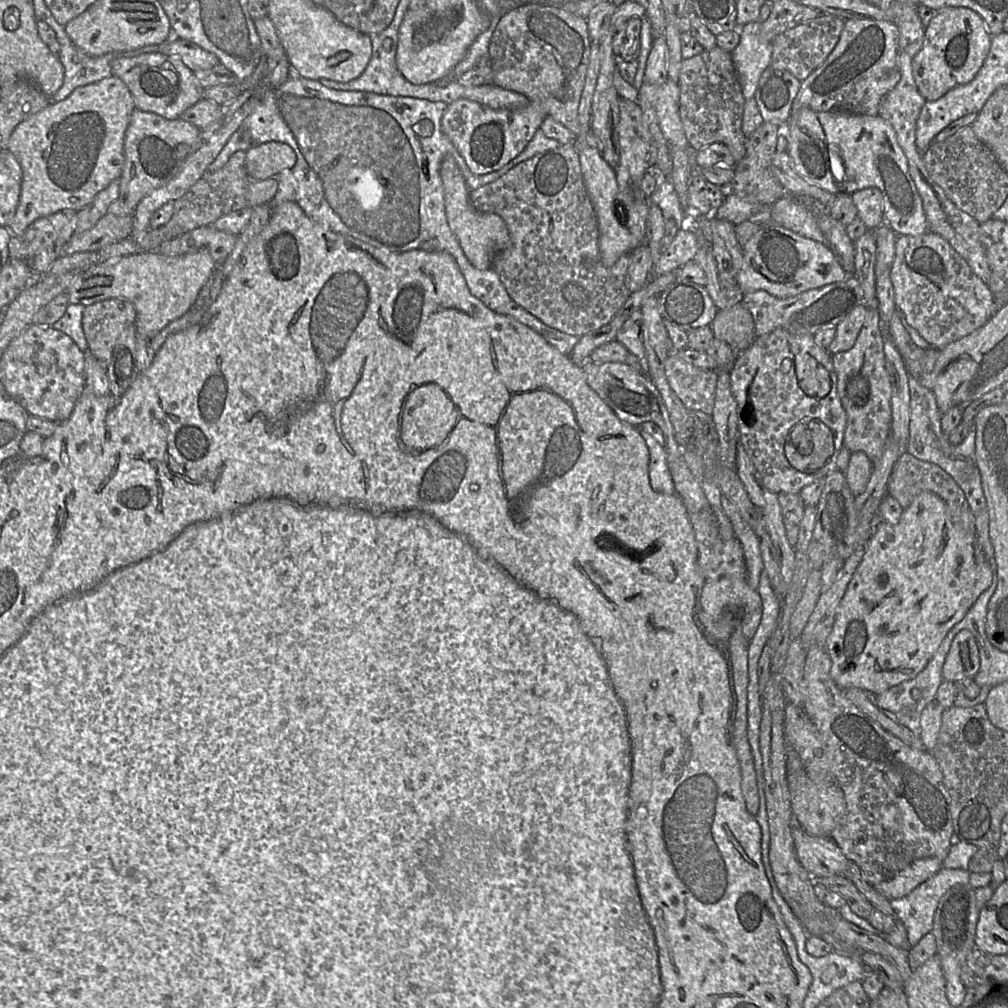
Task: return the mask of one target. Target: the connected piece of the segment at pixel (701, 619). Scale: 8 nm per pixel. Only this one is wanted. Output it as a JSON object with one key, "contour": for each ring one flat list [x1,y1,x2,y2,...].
{"contour":[[723,576,703,585,698,598,696,618,711,641,728,641,738,628,743,630,746,638,752,638,761,621,762,609,759,598,751,591,752,587,745,576]]}

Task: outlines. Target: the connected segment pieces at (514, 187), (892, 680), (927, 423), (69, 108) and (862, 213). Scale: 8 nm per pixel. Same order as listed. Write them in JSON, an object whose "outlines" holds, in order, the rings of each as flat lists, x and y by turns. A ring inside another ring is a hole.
{"outlines":[[[560,145,556,149,539,154,516,165,496,181,470,190,469,199,478,211,496,214,505,222,509,236,508,246,496,255,493,261,493,269,498,274,511,299,535,315,544,325,570,335,583,337,610,323,632,294,625,285,625,278,632,255,622,255,611,267,604,266,601,261,597,216,584,185,579,151,573,145]],[[924,491,916,496,904,510,897,524,892,525,881,521,881,519,879,520,873,535,864,547,862,560,856,568,847,590,837,607,835,622,825,645,825,651,831,661,829,674,839,688,854,687,879,695,891,687,913,679,925,668,951,628,964,618,978,597,994,581,994,572,989,561,984,561,980,564,976,562,975,542,974,532,968,532,963,529,959,521,952,517,944,500,931,491]],[[910,379,911,383,911,419,909,423,908,441,906,451,916,458,937,464,950,474,959,487,964,491,971,512,976,517,985,508,984,489,981,475,975,459,975,437,974,427,970,428,967,435,956,446,948,443,948,435,941,431,941,418,943,413,937,406,935,395,931,390,922,386,916,379]],[[111,75,76,88,66,99,50,103,15,128,8,140,7,149,21,165,22,183,19,203,8,226,12,236,22,235,41,217,63,210,80,211,101,190,119,179,125,163,126,130,135,109,134,99,125,83,117,76]],[[870,187,852,193,857,216,868,230,875,230,883,223,883,198,878,188]]]}

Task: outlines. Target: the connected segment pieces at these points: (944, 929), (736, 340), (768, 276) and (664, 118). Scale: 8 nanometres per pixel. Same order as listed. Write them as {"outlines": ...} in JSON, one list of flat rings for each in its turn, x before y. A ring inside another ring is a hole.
{"outlines":[[[969,885,952,887,939,901,934,915,931,933,936,939,937,955,946,980,946,996,953,1007,960,1006,967,994,967,988,961,981,960,974,967,957,976,949,976,927,981,911,974,900,974,892,977,889]],[[743,300,718,311,711,328,714,338,726,342,737,354,746,350,755,339,753,316]],[[764,227,744,246,744,261,737,284,744,296,765,290,773,296,788,298,806,290,847,279,847,272,829,245,803,237,783,227]],[[668,80,658,84,646,84,640,89,640,94,643,96,643,100,645,95,645,100,647,100,654,109,661,131,666,140,672,145,677,145,682,148,690,148,679,113,679,84]]]}

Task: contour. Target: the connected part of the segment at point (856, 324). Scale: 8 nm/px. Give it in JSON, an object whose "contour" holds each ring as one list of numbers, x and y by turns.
{"contour":[[864,305,854,307,836,327,836,335,827,346,829,352,834,355,851,349,864,324,868,309]]}

